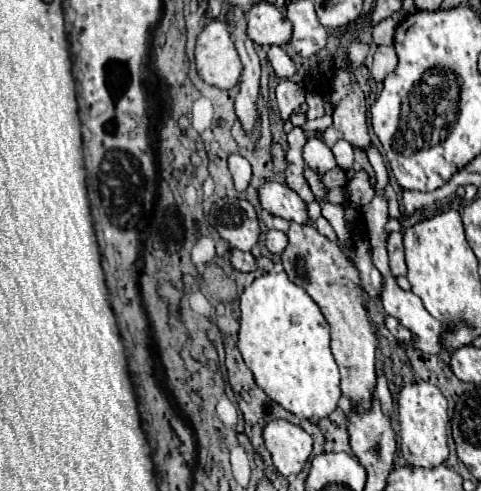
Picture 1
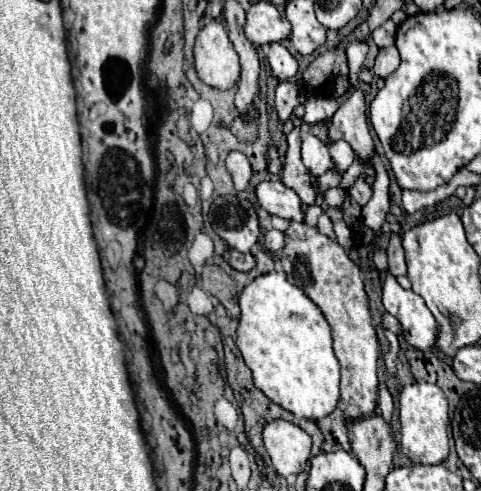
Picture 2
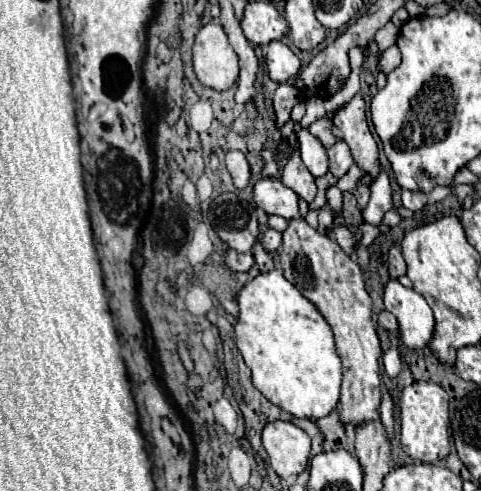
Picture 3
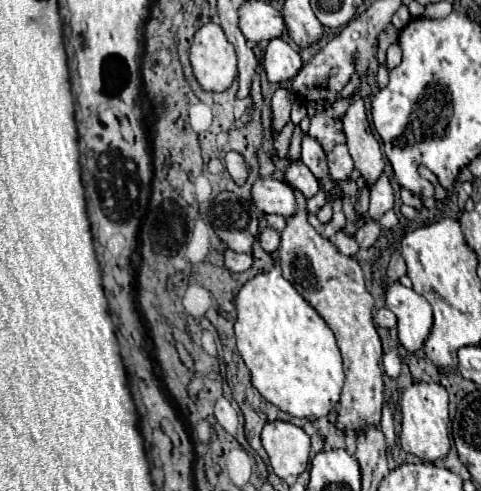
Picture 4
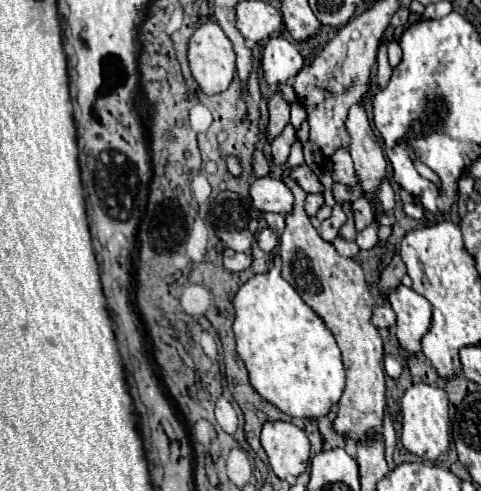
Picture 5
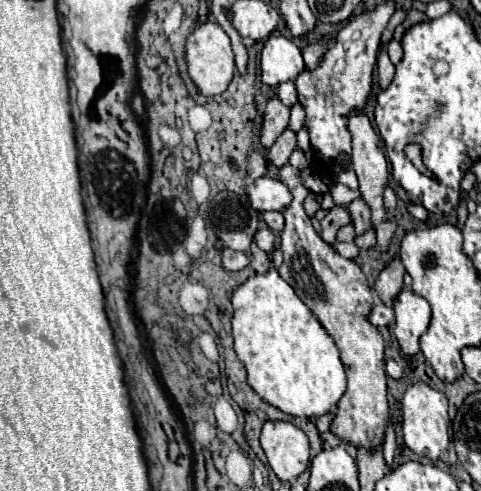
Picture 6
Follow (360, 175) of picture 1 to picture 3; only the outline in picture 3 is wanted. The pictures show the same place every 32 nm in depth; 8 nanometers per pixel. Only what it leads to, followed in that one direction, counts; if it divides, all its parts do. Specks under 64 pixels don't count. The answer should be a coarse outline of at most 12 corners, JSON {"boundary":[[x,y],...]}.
{"boundary":[[358,184],[354,198],[358,208],[364,210],[370,200],[370,188],[366,184]]}

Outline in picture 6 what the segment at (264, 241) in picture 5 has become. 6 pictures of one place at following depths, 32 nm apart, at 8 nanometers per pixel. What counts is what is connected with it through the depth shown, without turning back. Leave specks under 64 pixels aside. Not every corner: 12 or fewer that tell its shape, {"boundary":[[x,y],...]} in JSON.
{"boundary":[[270,228],[258,230],[254,240],[268,254],[276,248]]}

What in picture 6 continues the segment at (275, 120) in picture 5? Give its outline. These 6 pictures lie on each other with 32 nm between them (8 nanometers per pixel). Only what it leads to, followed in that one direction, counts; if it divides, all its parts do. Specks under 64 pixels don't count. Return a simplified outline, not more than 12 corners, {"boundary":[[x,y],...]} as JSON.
{"boundary":[[268,100],[260,142],[272,146],[290,120],[290,108]]}

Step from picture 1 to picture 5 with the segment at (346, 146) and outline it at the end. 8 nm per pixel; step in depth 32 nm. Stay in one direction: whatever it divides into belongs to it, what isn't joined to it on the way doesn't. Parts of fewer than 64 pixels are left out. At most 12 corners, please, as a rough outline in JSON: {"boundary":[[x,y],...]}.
{"boundary":[[338,148],[328,160],[334,182],[356,186],[350,152]]}

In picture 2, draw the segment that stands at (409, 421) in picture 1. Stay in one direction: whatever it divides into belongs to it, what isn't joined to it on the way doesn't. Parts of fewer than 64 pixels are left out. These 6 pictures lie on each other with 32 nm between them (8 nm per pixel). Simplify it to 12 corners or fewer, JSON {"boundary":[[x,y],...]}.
{"boundary":[[434,384],[402,388],[400,446],[414,464],[448,458],[448,400]]}

